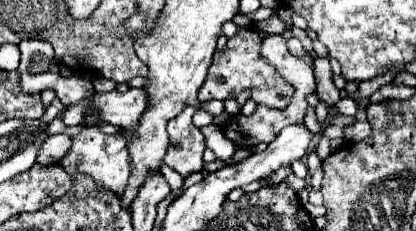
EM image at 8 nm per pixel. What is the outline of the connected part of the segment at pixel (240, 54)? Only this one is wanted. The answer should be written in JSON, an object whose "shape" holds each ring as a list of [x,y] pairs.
{"shape":[[[250,27],[238,29],[238,33],[228,39],[226,47],[214,53],[206,81],[198,91],[198,101],[204,103],[210,99],[222,99],[222,101],[236,99],[242,91],[250,91],[250,99],[256,105],[266,105],[270,109],[286,109],[292,99],[294,87],[290,87],[290,83],[286,83],[286,79],[282,79],[282,75],[278,75],[278,71],[274,71],[274,67],[270,67],[266,59],[262,59],[260,49],[262,49],[262,37],[256,29]]]}

